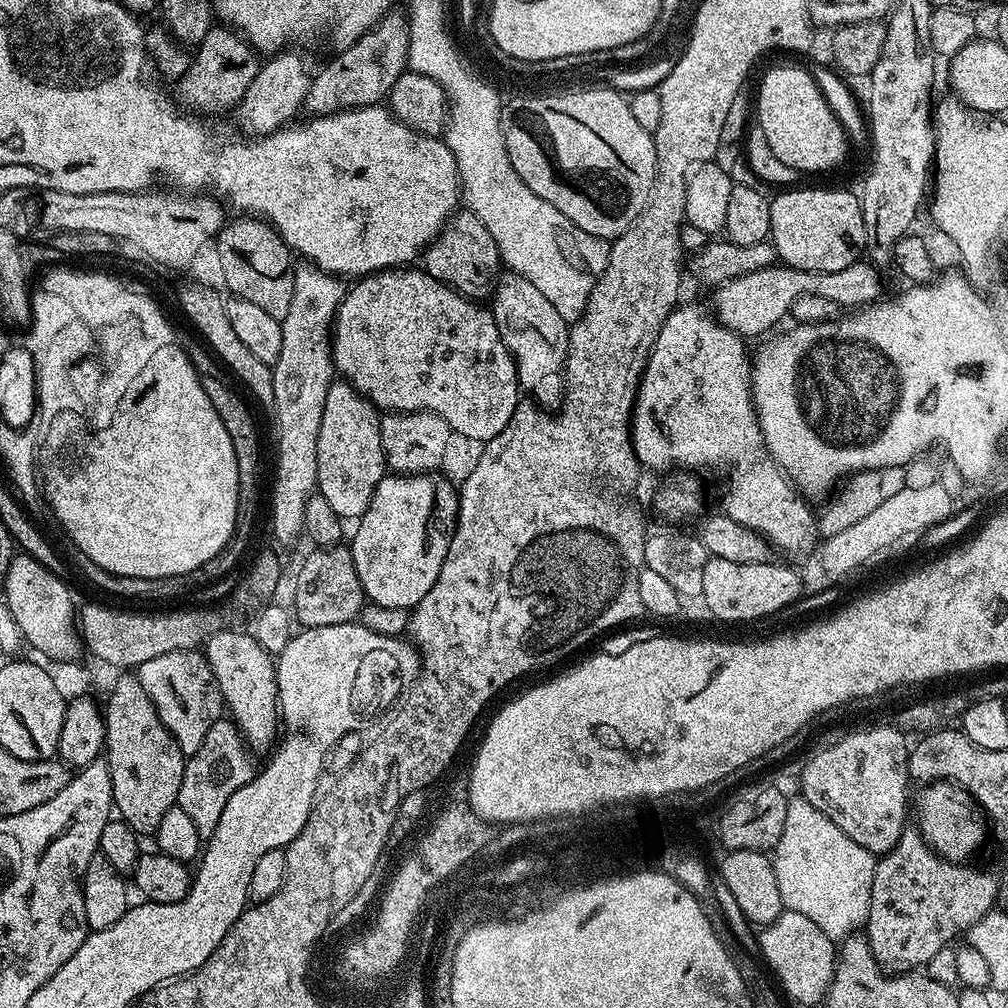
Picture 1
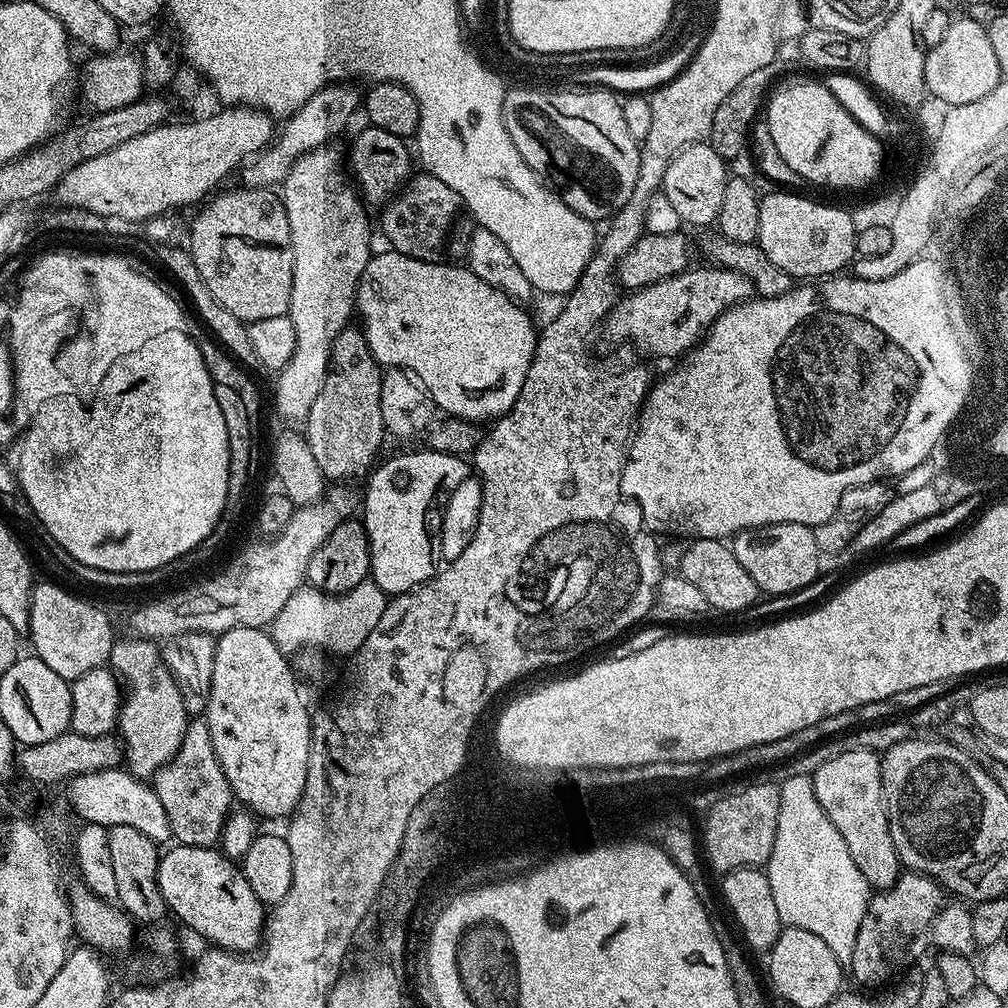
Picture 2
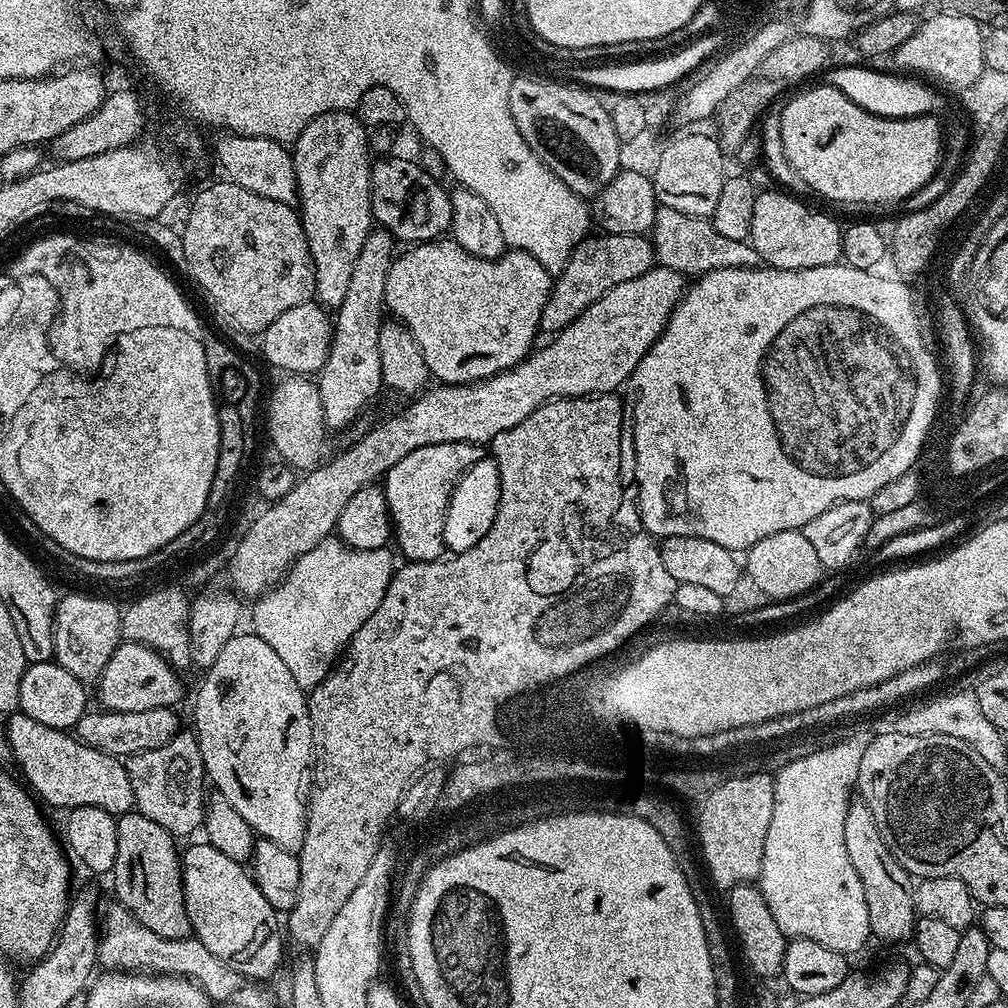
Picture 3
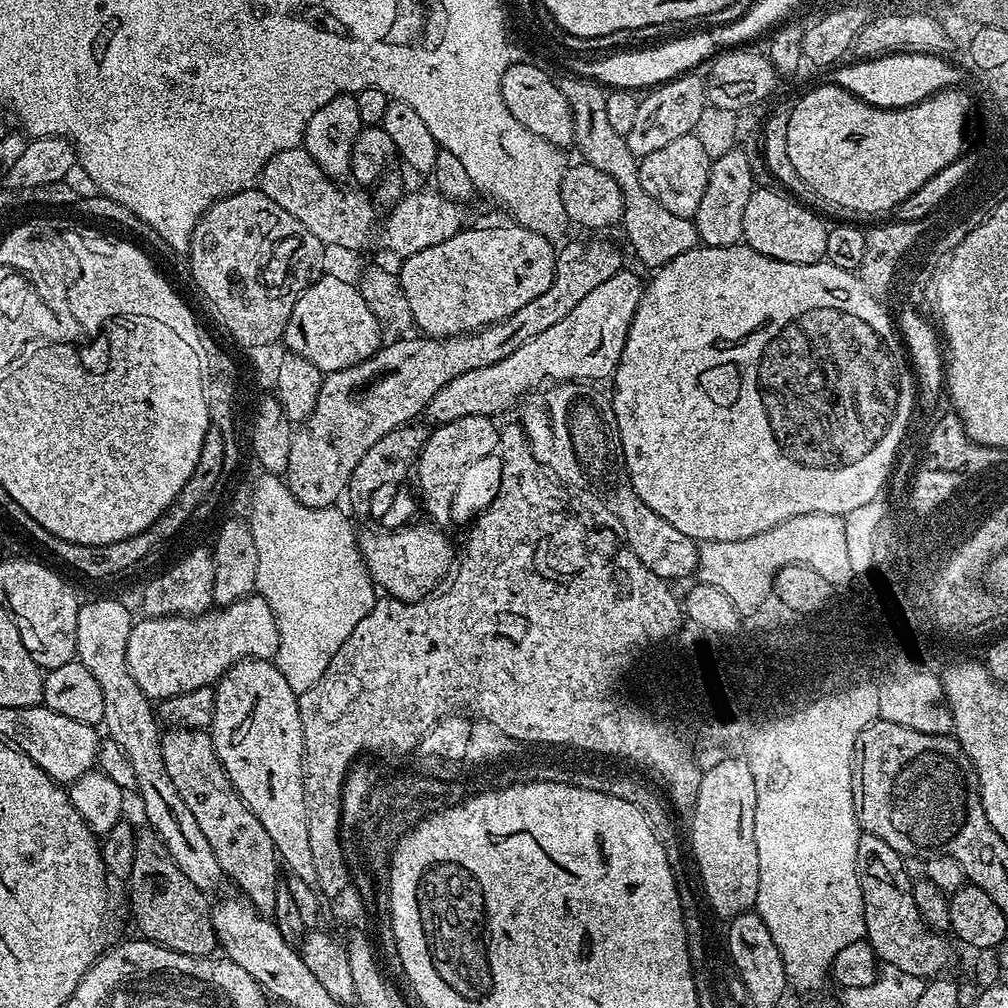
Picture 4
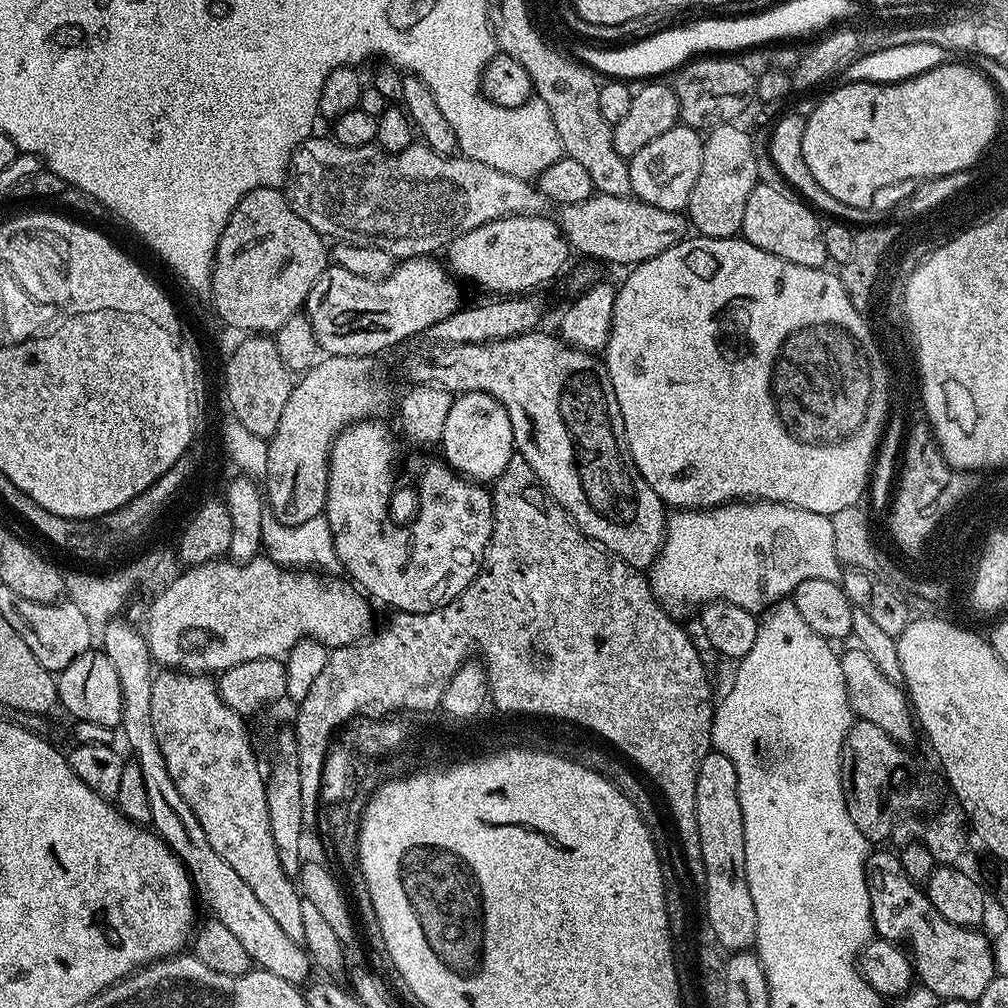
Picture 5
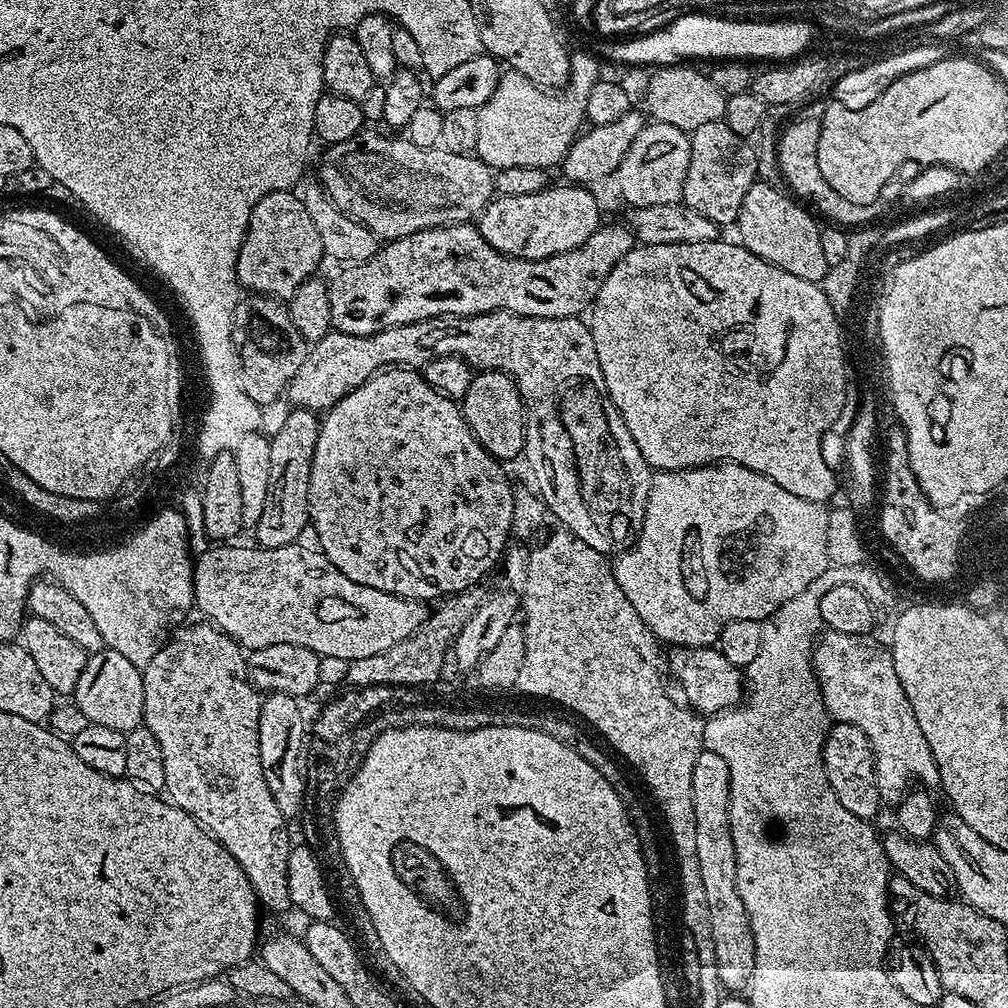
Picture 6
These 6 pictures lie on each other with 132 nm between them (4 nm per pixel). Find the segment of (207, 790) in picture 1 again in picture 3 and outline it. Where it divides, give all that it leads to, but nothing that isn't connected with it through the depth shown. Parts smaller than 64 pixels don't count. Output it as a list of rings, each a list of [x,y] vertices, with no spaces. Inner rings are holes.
[[[181,730],[162,746],[127,757],[123,765],[130,778],[130,788],[134,790],[135,811],[158,822],[175,838],[188,836],[191,832],[199,833],[203,829],[206,777],[195,731]]]

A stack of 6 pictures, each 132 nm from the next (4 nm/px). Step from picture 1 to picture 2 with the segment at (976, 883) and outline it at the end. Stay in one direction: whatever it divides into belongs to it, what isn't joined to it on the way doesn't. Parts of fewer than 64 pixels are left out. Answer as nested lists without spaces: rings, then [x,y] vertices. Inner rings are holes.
[[[901,871],[894,886],[877,891],[869,899],[862,926],[856,928],[850,976],[868,988],[876,988],[891,976],[899,977],[924,956],[932,944],[932,923],[946,896],[936,881],[921,872]]]

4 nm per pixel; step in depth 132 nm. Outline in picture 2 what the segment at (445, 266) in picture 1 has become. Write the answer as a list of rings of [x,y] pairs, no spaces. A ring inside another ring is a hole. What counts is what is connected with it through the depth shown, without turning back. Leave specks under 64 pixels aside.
[[[413,175],[402,191],[383,205],[382,211],[378,228],[384,231],[391,251],[431,264],[447,264],[459,261],[459,256],[467,257],[474,221],[464,207],[464,199],[436,176]]]

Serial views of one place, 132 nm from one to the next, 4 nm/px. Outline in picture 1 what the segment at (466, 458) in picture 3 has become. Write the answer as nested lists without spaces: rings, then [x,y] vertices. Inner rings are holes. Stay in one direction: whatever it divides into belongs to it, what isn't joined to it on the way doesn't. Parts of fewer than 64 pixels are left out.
[[[386,474],[355,525],[356,533],[350,541],[354,570],[358,570],[365,597],[377,608],[415,608],[442,570],[447,543],[428,544],[428,523],[436,508],[436,484],[432,479],[428,474]]]

